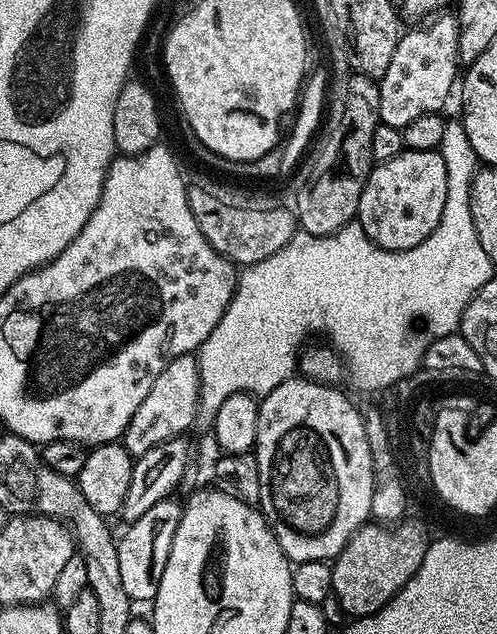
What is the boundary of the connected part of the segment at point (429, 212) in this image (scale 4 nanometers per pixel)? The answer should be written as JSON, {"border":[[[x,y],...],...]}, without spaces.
{"border":[[[403,150],[396,158],[375,163],[371,168],[364,194],[360,194],[356,222],[379,248],[403,252],[412,246],[420,246],[420,242],[436,230],[444,214],[447,194],[448,174],[444,170],[442,155],[438,151]]]}

